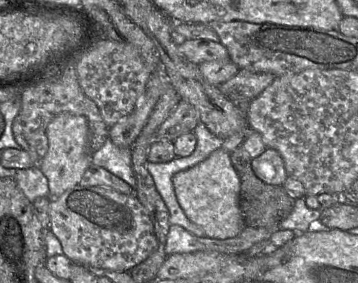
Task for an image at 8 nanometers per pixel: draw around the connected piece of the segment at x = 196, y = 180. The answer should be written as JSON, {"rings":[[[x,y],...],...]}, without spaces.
{"rings":[[[224,149],[215,150],[204,161],[177,172],[172,182],[182,210],[191,222],[203,229],[208,238],[234,238],[245,228],[240,209],[240,177]]]}

